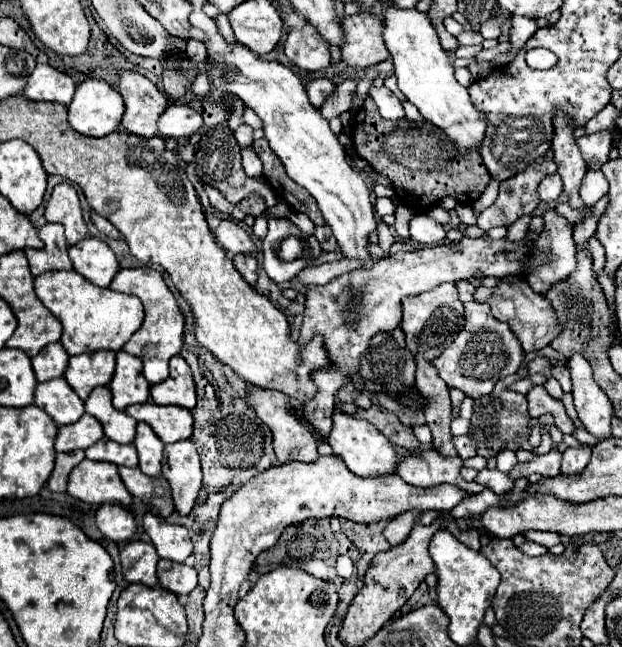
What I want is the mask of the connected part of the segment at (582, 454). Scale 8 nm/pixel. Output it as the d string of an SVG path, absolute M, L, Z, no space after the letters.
M580 445L580 447L568 447L564 451L564 459L562 459L562 473L564 475L576 475L580 473L592 455L592 447L590 445Z

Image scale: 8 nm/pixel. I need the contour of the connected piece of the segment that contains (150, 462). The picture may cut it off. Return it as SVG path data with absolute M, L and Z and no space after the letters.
M138 423L134 447L136 447L138 459L140 459L138 467L146 475L150 475L150 477L160 475L160 471L162 471L162 451L164 451L164 443L158 439L158 435L146 423Z

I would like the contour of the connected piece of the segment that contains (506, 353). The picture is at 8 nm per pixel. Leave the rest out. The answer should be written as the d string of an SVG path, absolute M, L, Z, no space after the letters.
M470 301L464 305L464 309L466 309L464 329L458 333L454 343L446 347L438 359L434 359L434 367L438 369L438 375L448 383L448 387L456 387L468 397L480 399L484 395L490 395L498 379L504 379L506 375L518 371L518 367L524 361L524 351L518 339L514 339L510 327L494 319L486 303Z

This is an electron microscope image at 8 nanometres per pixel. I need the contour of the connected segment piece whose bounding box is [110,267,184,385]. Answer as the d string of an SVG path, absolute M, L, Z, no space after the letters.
M138 267L138 269L120 269L114 277L114 283L110 283L112 291L130 293L136 295L146 311L146 319L142 327L130 337L130 341L124 345L124 351L130 355L136 355L144 363L144 377L154 385L166 379L168 375L168 361L180 353L184 345L184 315L178 307L178 301L174 293L168 289L162 273L150 267Z

